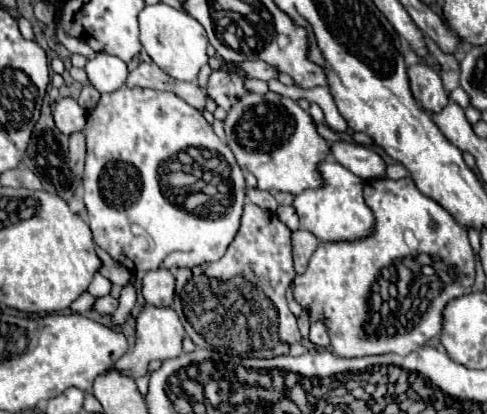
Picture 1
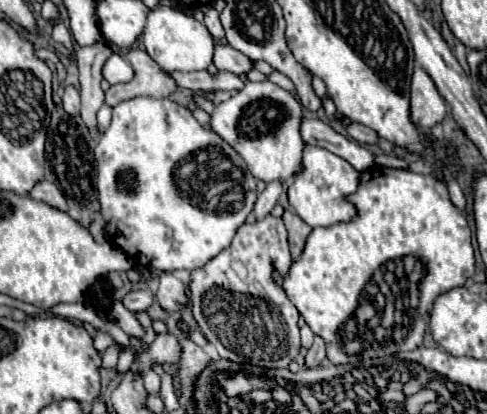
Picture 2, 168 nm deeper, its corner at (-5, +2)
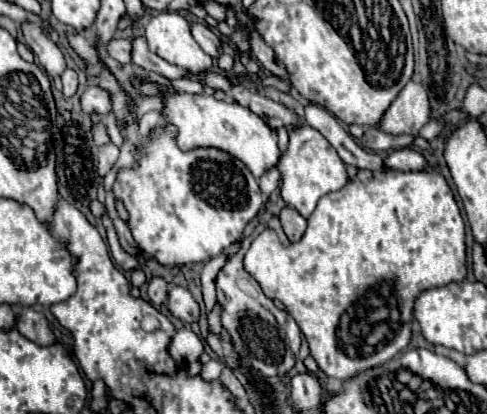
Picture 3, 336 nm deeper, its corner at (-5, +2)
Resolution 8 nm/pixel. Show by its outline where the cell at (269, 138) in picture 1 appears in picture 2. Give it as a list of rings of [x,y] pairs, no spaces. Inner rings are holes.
[[[246,81],[242,91],[234,93],[214,109],[210,127],[244,157],[256,179],[264,183],[286,183],[302,171],[302,151],[306,147],[300,135],[302,119],[304,113],[300,101],[288,91],[280,89],[272,81]]]

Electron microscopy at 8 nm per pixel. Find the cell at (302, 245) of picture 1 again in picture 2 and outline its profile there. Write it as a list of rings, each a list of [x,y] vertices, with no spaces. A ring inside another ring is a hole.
[[[284,211],[282,219],[284,219],[284,225],[288,229],[288,243],[290,243],[292,261],[298,261],[302,251],[304,251],[304,245],[306,245],[306,239],[308,239],[312,227],[306,225],[296,213],[290,213],[290,211]]]

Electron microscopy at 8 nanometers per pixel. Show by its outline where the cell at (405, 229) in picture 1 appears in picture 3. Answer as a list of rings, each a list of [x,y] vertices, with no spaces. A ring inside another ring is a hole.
[[[382,167],[378,171],[358,171],[340,191],[322,197],[300,241],[284,247],[272,229],[264,229],[252,241],[244,257],[244,269],[260,283],[266,297],[284,303],[286,311],[302,329],[310,345],[310,355],[320,371],[330,379],[348,381],[366,369],[384,365],[410,343],[414,321],[412,307],[418,293],[430,287],[464,281],[464,233],[458,203],[440,173],[404,173]]]

